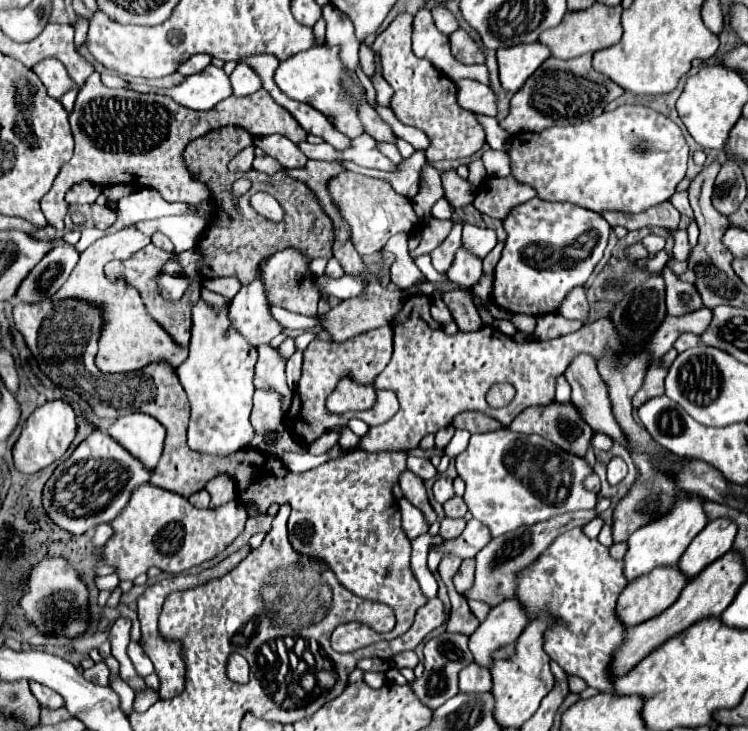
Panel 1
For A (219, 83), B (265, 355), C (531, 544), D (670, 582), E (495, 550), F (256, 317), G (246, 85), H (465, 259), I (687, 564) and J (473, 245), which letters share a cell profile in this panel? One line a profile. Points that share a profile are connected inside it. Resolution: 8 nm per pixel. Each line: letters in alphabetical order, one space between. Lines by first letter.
A
B
C E
D
F
G
H
I
J

